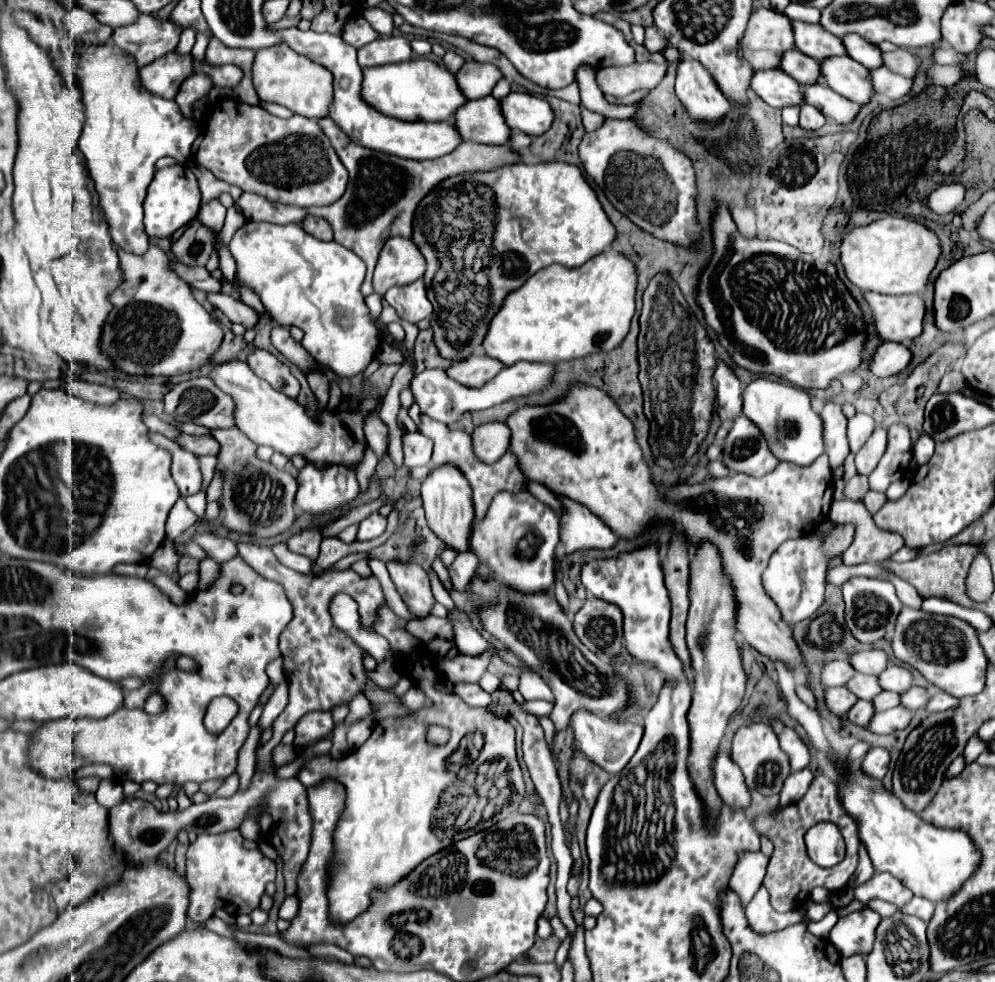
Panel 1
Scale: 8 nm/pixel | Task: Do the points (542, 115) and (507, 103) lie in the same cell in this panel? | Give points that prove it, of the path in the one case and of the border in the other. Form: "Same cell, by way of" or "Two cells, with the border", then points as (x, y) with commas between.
Same cell, by way of (523, 103)

